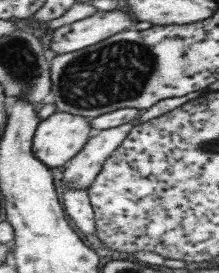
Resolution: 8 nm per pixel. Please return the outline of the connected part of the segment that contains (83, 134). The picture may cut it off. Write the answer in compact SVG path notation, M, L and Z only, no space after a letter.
M53 113L37 123L37 131L31 139L31 153L49 169L63 167L71 161L83 145L89 141L91 121L79 115Z

